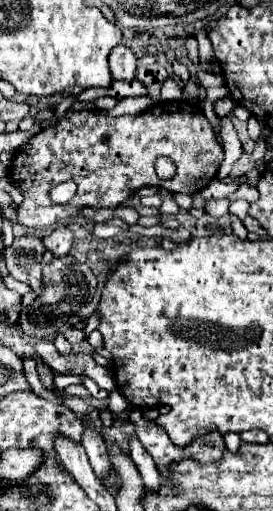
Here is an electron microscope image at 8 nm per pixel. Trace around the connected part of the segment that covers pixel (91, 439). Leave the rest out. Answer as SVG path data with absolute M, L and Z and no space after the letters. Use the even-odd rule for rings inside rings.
M84 430L84 438L82 438L82 446L86 448L86 454L90 458L90 464L94 468L94 472L98 474L98 478L108 478L112 464L106 452L106 444L100 438L100 434L92 434L92 430Z

